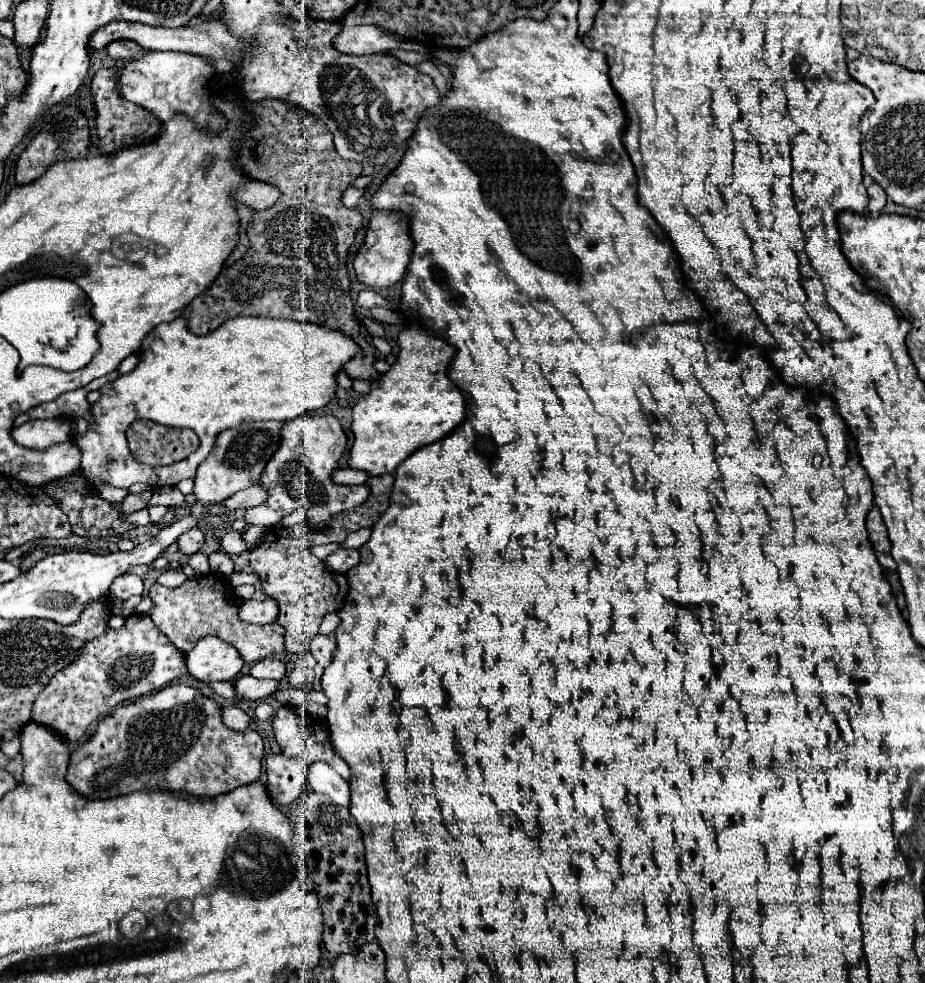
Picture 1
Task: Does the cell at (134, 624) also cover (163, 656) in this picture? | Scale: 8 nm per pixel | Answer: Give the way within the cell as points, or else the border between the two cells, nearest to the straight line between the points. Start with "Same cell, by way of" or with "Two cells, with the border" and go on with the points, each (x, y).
Same cell, by way of (147, 648), (158, 648)

